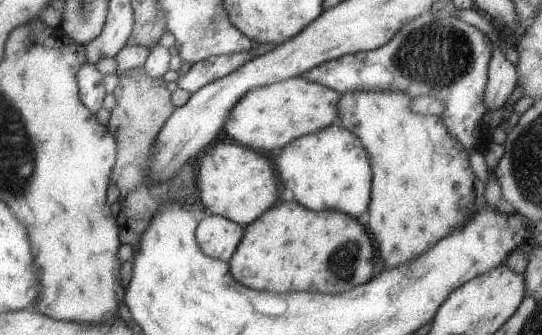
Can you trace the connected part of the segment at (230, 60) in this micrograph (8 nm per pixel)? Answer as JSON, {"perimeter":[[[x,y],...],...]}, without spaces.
{"perimeter":[[[249,50],[211,56],[191,64],[187,71],[178,74],[175,82],[178,88],[191,95],[204,85],[229,75],[253,58]]]}

